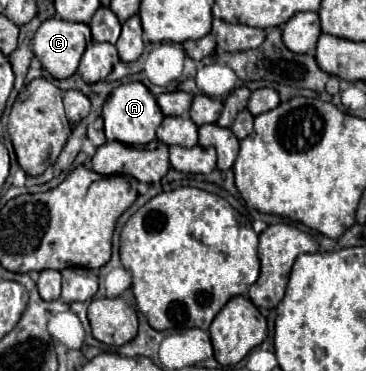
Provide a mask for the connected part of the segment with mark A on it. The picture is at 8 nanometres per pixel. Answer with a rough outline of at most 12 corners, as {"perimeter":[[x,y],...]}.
{"perimeter":[[142,82],[120,84],[104,104],[108,140],[142,146],[164,114]]}

